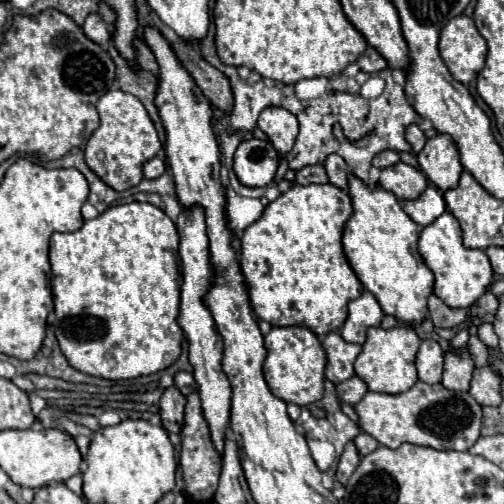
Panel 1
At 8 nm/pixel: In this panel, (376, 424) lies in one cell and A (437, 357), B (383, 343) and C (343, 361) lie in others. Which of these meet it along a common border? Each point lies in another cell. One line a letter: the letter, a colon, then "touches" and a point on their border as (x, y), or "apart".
A: touches (428, 383)
B: touches (394, 393)
C: apart

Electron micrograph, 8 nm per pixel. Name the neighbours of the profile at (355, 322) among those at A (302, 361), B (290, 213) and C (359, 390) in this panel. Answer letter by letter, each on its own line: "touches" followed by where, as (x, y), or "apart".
A: apart
B: touches (347, 309)
C: apart

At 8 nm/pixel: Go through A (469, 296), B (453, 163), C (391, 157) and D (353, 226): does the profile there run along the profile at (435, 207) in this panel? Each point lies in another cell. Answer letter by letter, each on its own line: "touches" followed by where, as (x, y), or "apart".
A: touches (434, 219)
B: touches (436, 187)
C: apart
D: touches (409, 215)

